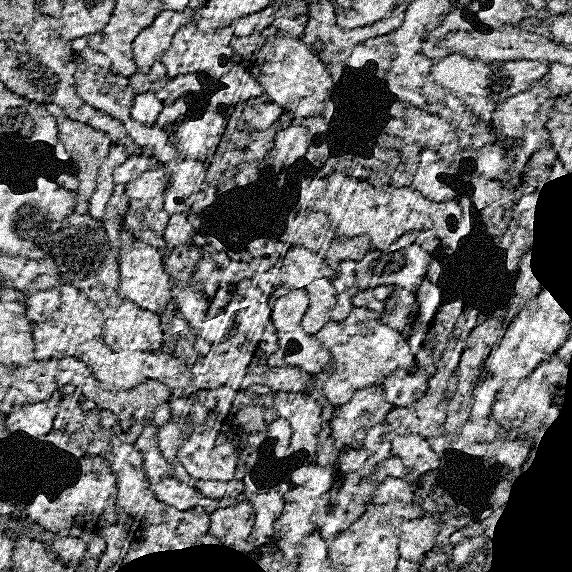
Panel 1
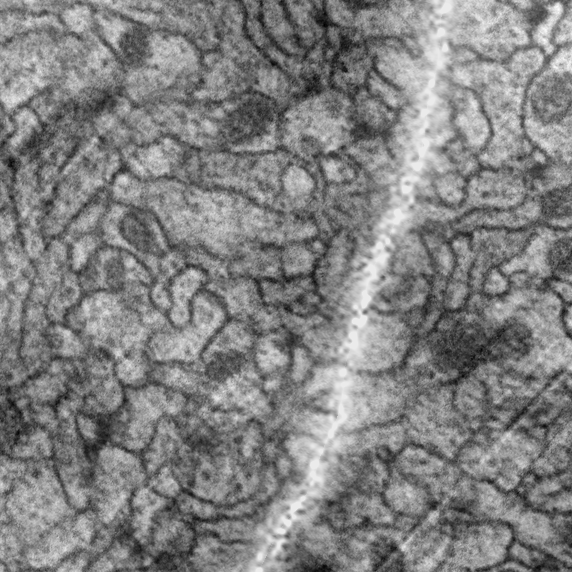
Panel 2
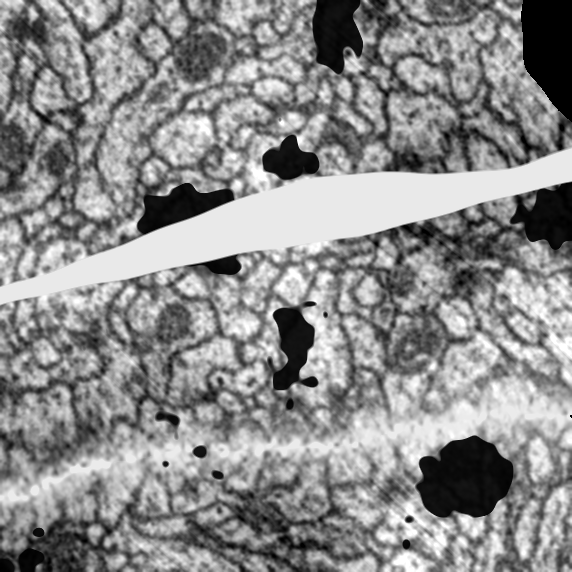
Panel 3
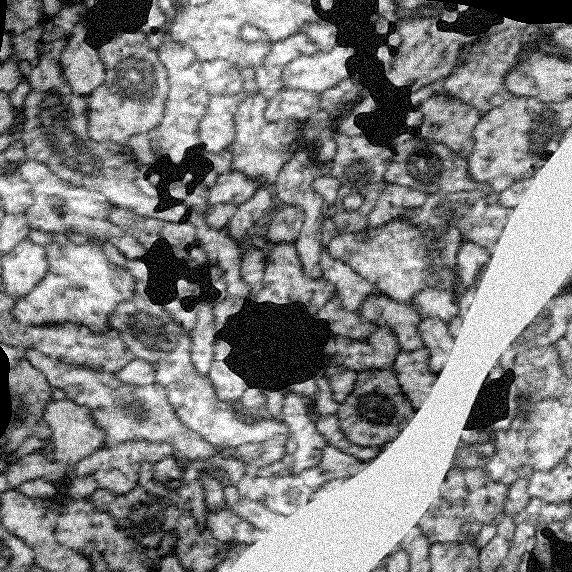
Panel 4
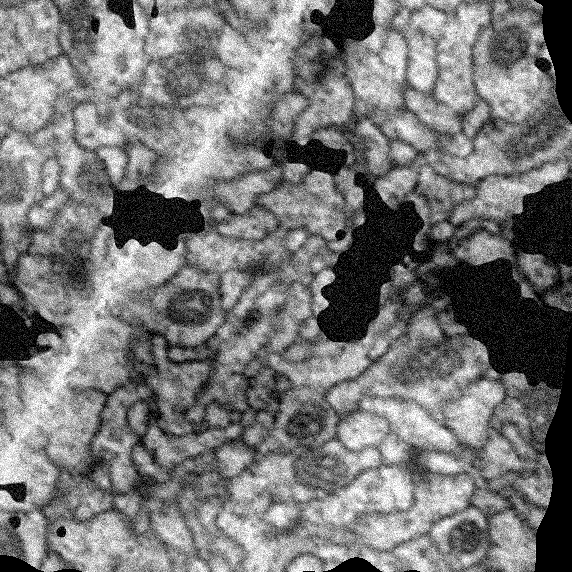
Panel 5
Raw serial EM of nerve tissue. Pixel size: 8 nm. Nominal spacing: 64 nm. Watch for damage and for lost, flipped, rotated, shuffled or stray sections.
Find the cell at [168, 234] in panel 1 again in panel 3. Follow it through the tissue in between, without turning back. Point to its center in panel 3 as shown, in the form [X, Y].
[233, 163]

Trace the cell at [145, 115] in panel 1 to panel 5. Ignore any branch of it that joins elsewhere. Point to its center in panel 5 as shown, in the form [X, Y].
[403, 155]

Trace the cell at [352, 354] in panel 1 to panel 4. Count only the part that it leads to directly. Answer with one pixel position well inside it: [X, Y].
[542, 432]

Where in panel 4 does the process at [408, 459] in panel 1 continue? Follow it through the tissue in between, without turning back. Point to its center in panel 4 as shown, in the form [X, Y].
[559, 486]

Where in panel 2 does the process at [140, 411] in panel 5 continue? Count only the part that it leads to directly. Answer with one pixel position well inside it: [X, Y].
[163, 481]

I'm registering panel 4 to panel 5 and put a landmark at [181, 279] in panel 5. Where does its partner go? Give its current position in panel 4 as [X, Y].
[393, 387]

